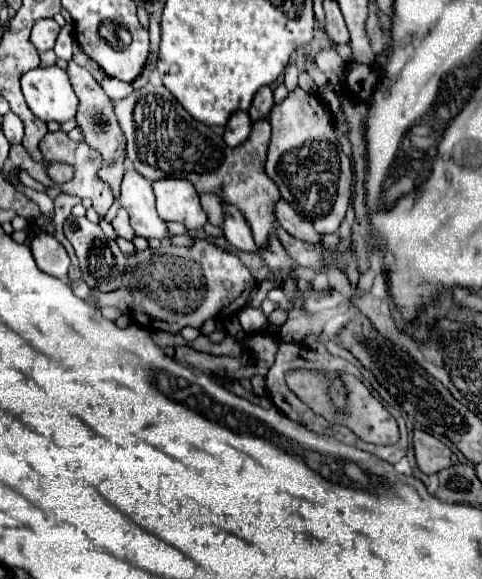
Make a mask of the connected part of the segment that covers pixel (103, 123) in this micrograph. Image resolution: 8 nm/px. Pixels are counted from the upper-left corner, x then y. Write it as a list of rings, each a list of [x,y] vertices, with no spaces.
[[[68,62],[68,68],[66,68],[68,76],[70,76],[70,82],[72,82],[72,88],[78,96],[78,114],[76,114],[76,124],[78,128],[82,130],[84,134],[84,142],[98,150],[102,154],[102,166],[98,170],[98,178],[102,182],[106,182],[114,194],[114,198],[120,196],[120,182],[124,178],[124,160],[126,160],[126,138],[124,138],[124,132],[122,128],[118,126],[118,118],[114,114],[114,106],[112,106],[112,100],[106,96],[106,92],[102,90],[102,86],[92,78],[92,74],[74,64],[74,62]]]

